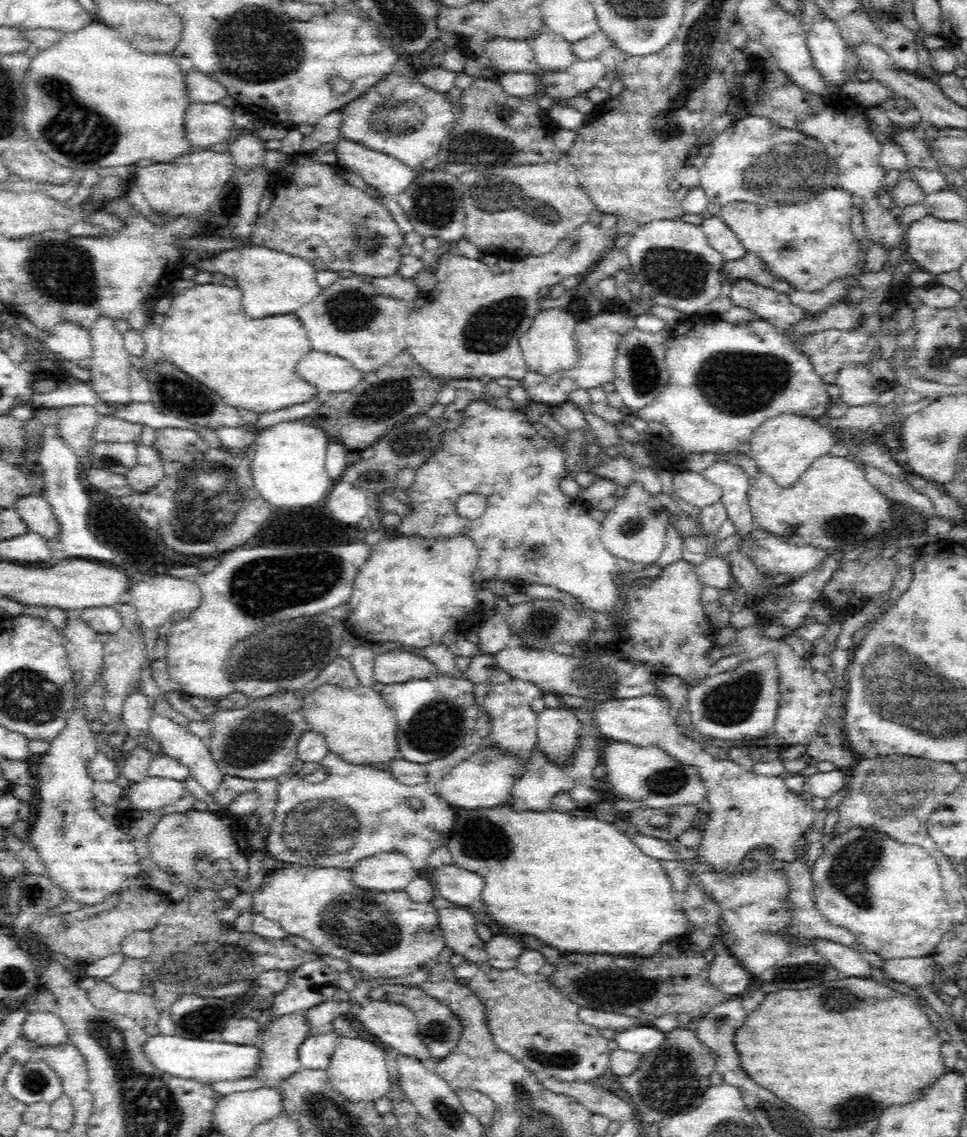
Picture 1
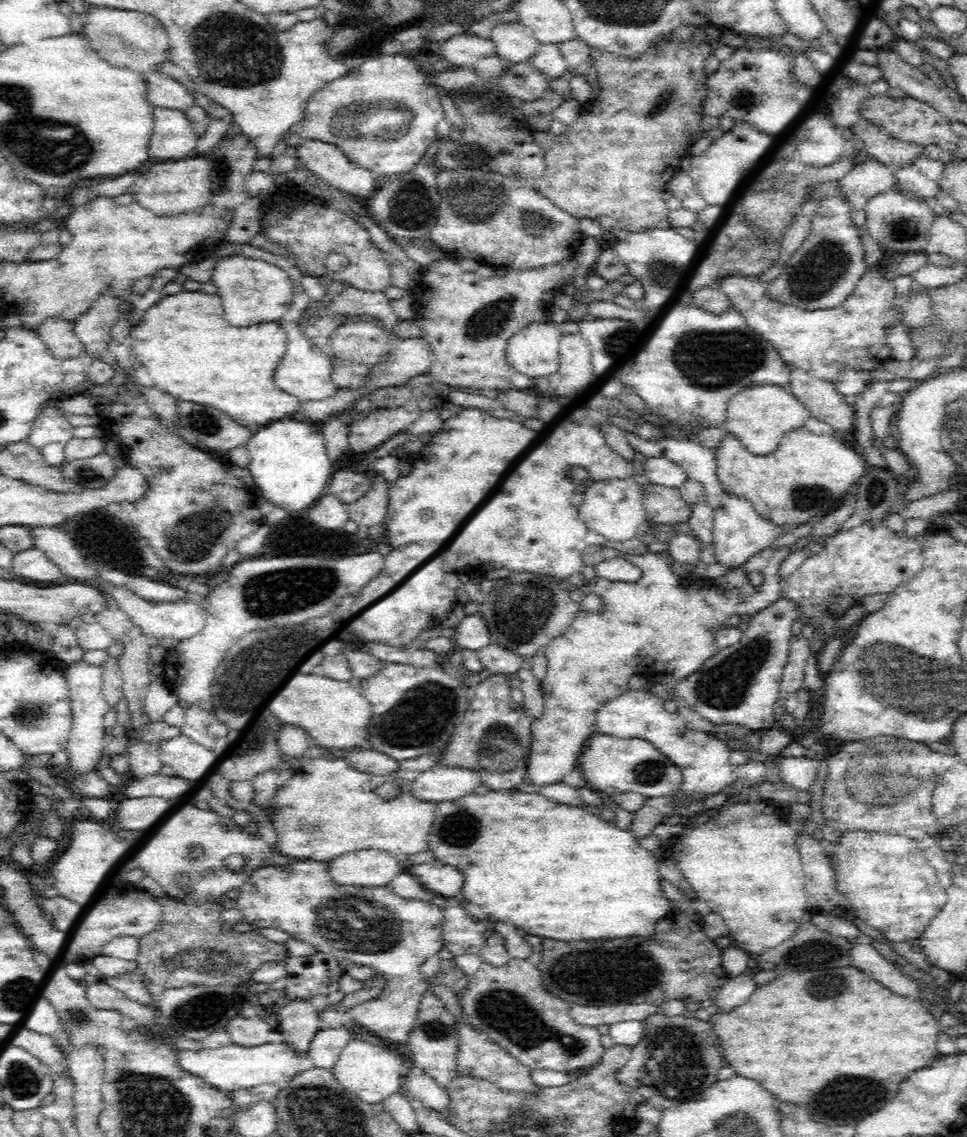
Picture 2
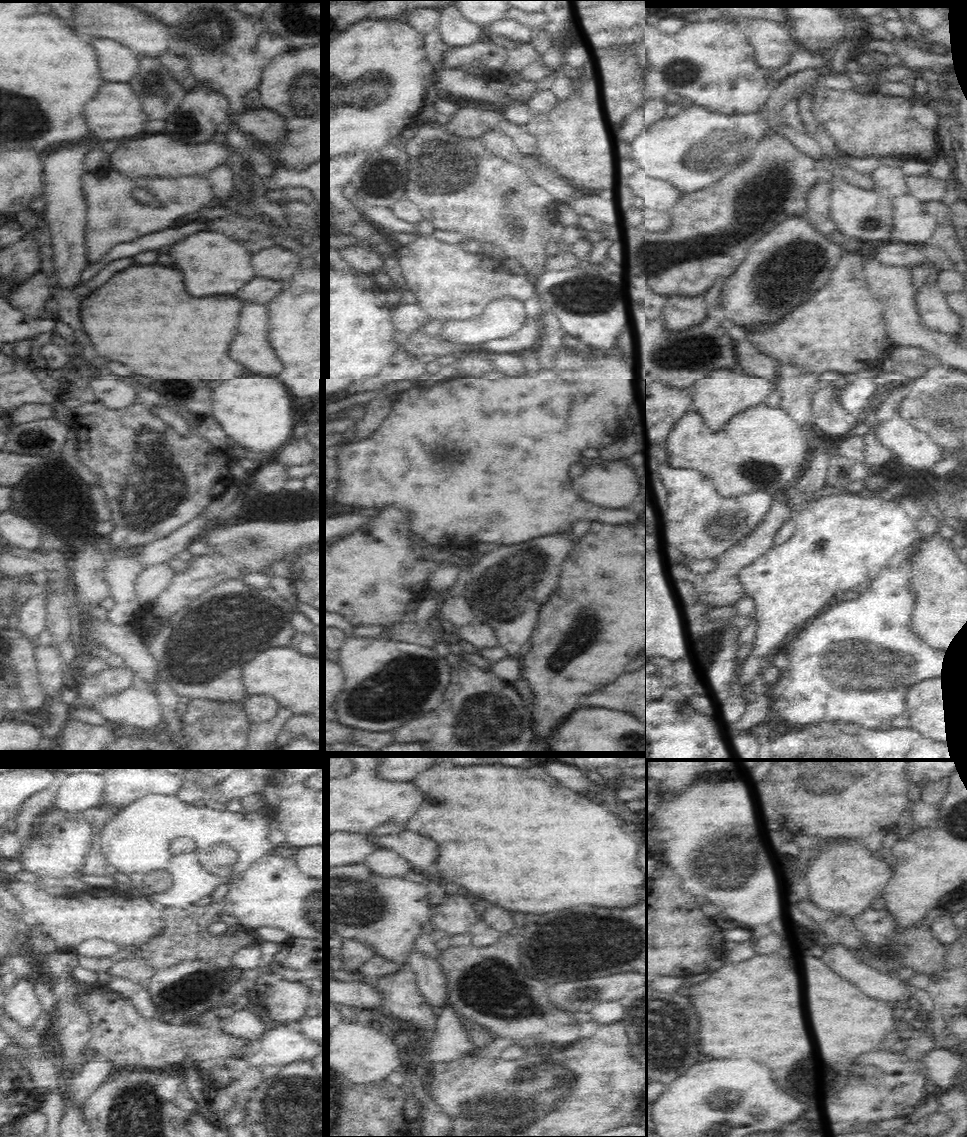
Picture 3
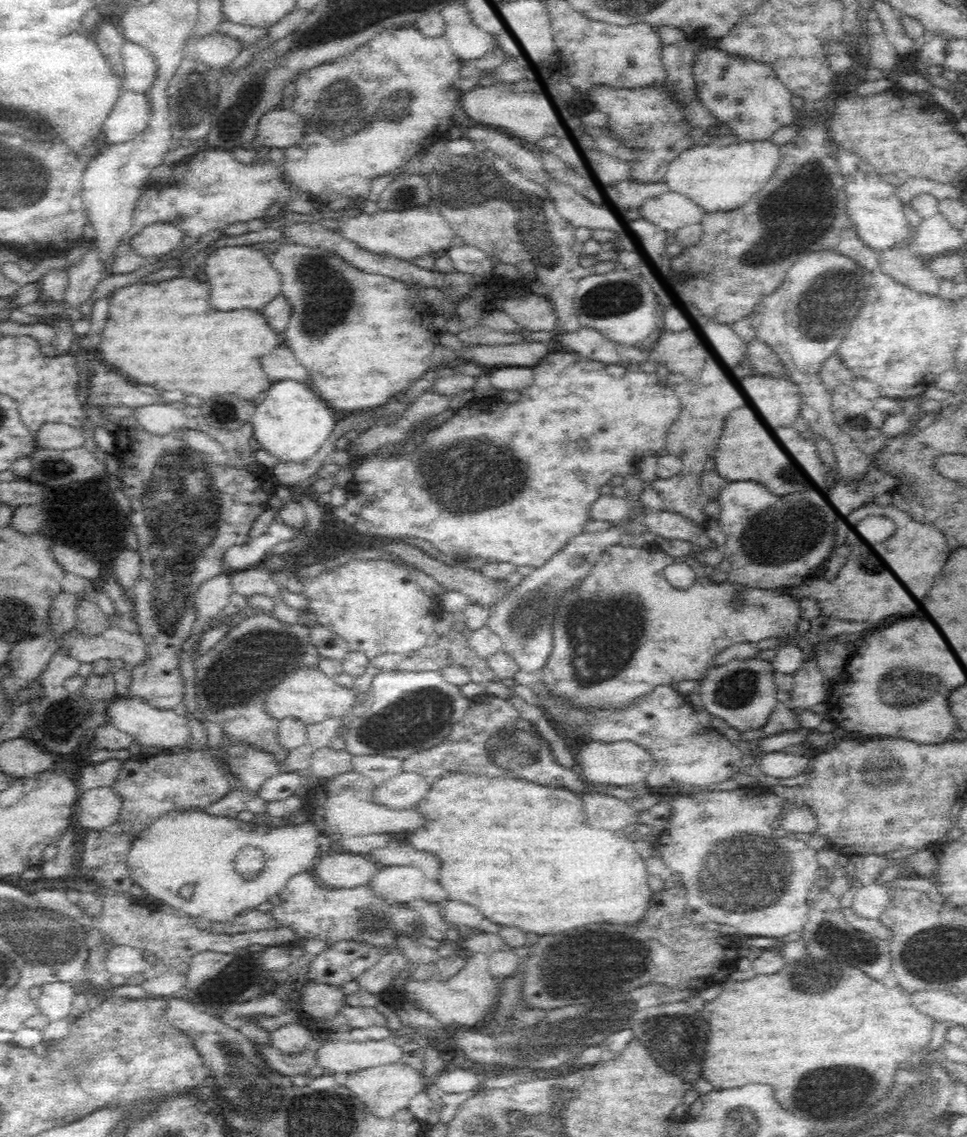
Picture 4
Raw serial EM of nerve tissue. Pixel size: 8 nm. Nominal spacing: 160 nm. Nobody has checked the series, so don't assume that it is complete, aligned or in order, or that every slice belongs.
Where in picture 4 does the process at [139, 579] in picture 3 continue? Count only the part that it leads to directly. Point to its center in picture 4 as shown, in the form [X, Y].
[211, 598]

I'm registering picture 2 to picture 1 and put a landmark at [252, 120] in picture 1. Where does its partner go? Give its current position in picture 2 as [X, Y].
[229, 129]

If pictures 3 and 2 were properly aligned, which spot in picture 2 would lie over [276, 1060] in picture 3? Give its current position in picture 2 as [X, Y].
[298, 1068]

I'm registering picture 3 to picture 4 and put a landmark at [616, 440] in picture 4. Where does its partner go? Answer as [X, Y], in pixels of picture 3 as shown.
[591, 414]

